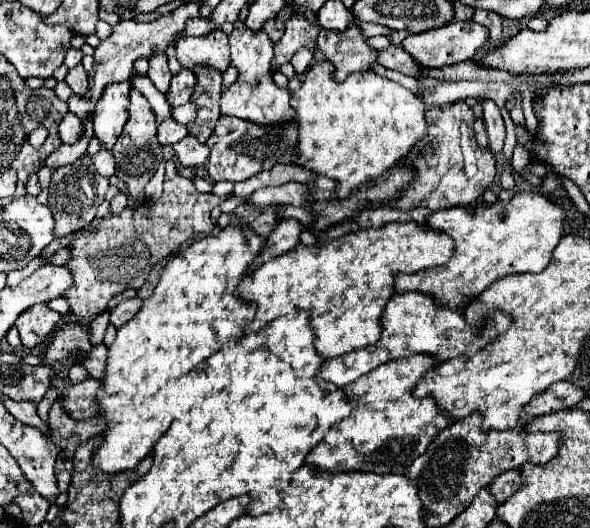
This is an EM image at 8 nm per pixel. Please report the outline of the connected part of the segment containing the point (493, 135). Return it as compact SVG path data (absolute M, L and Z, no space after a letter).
M479 100L479 104L481 104L481 110L483 110L487 134L489 134L489 150L493 154L497 154L497 152L501 152L503 140L505 140L505 124L503 124L499 106L493 100Z

